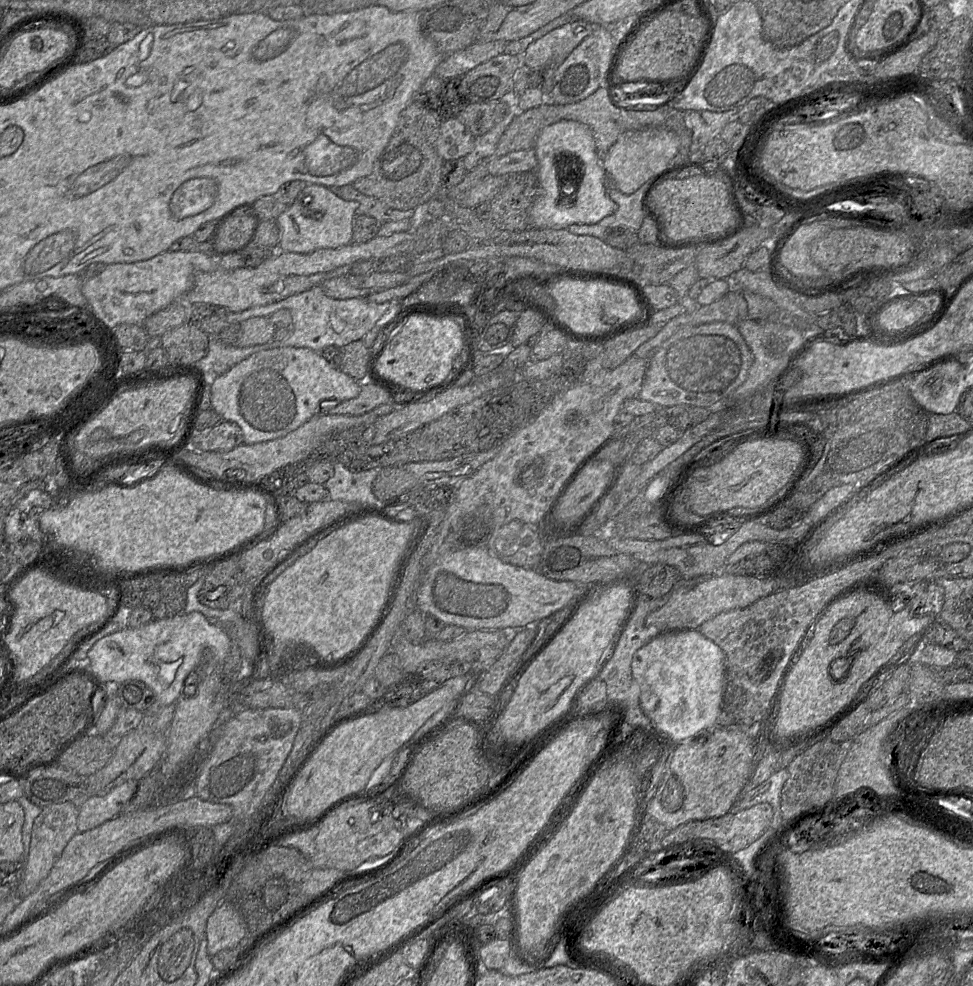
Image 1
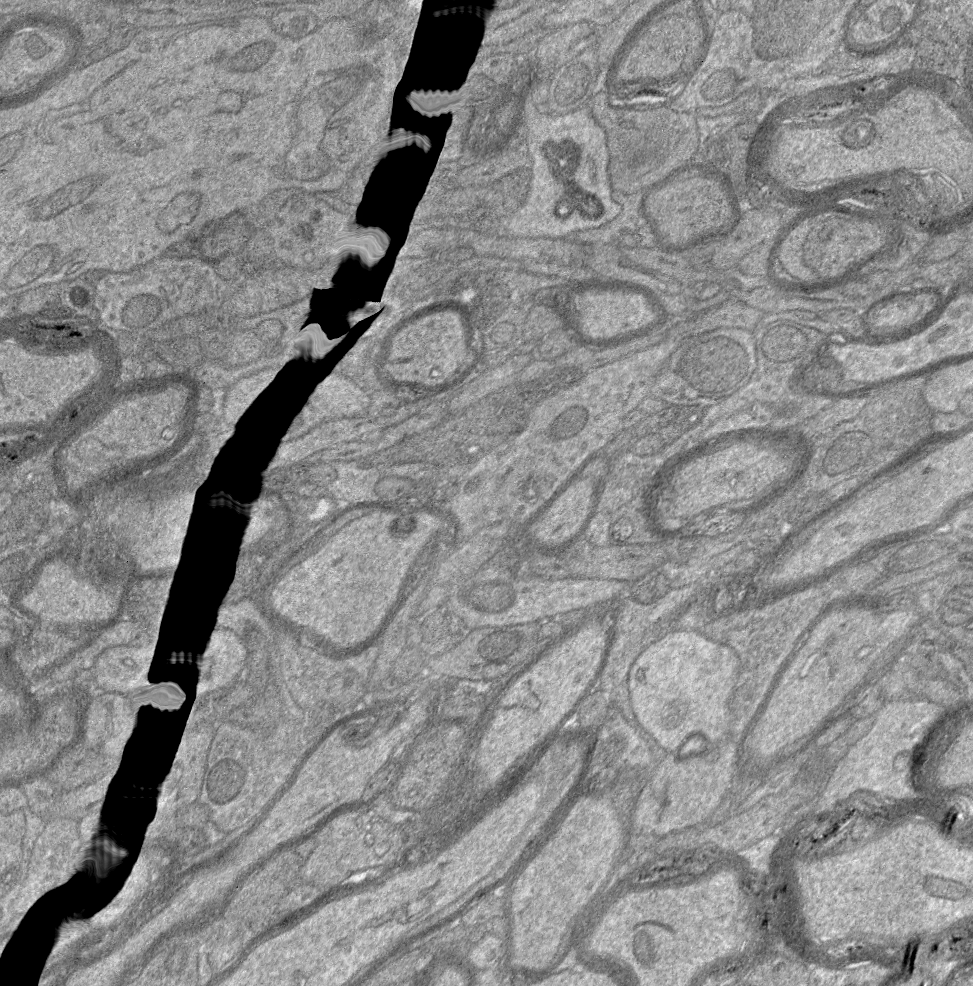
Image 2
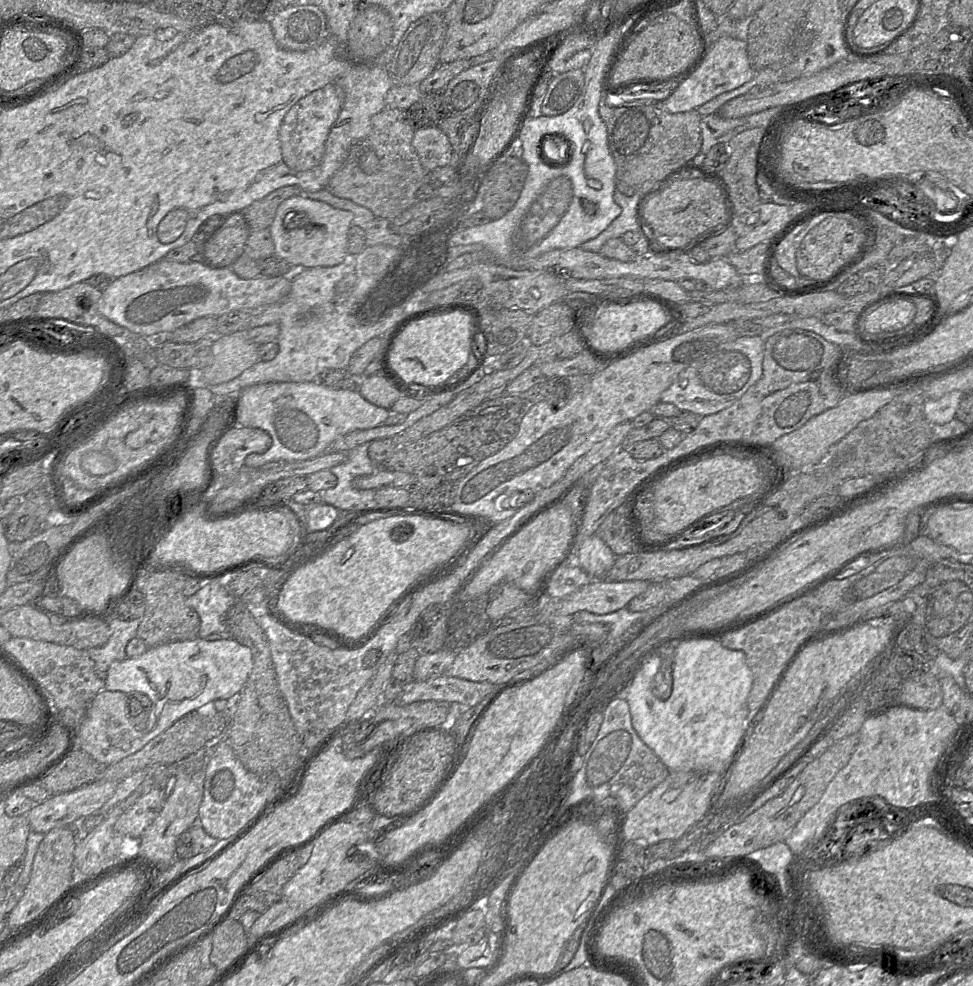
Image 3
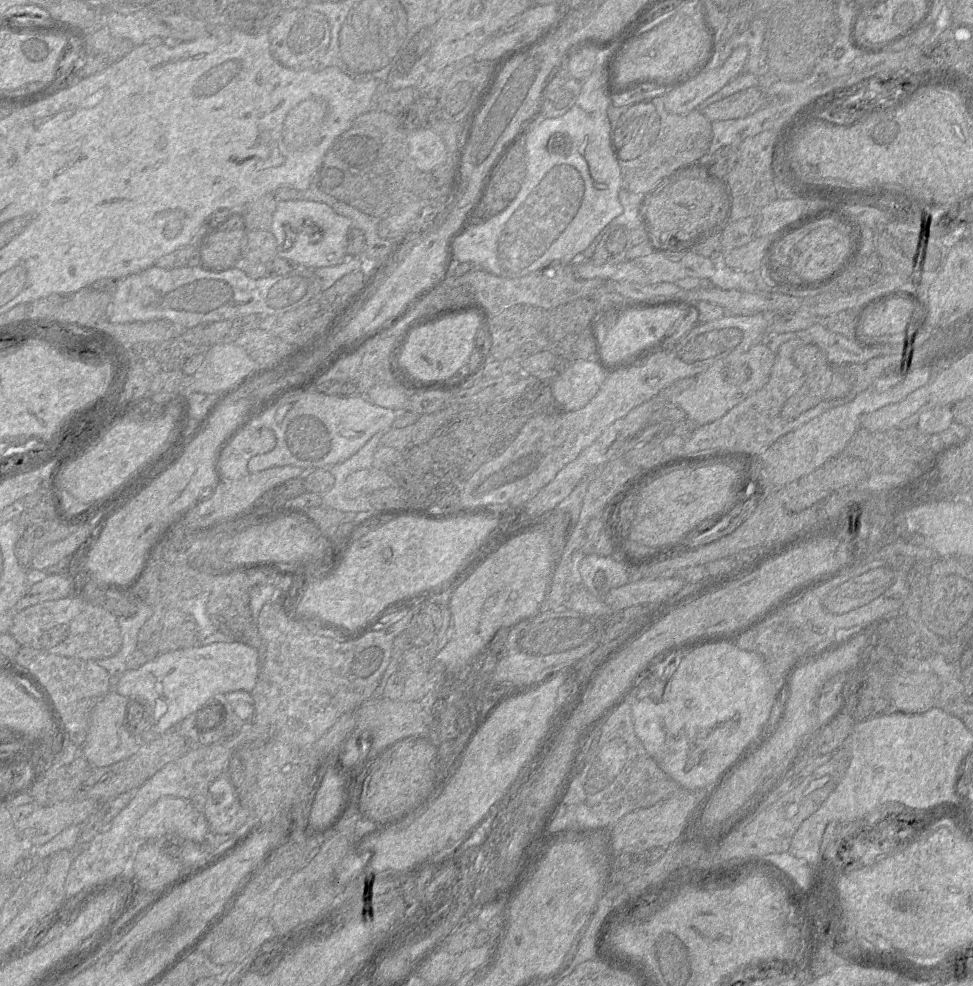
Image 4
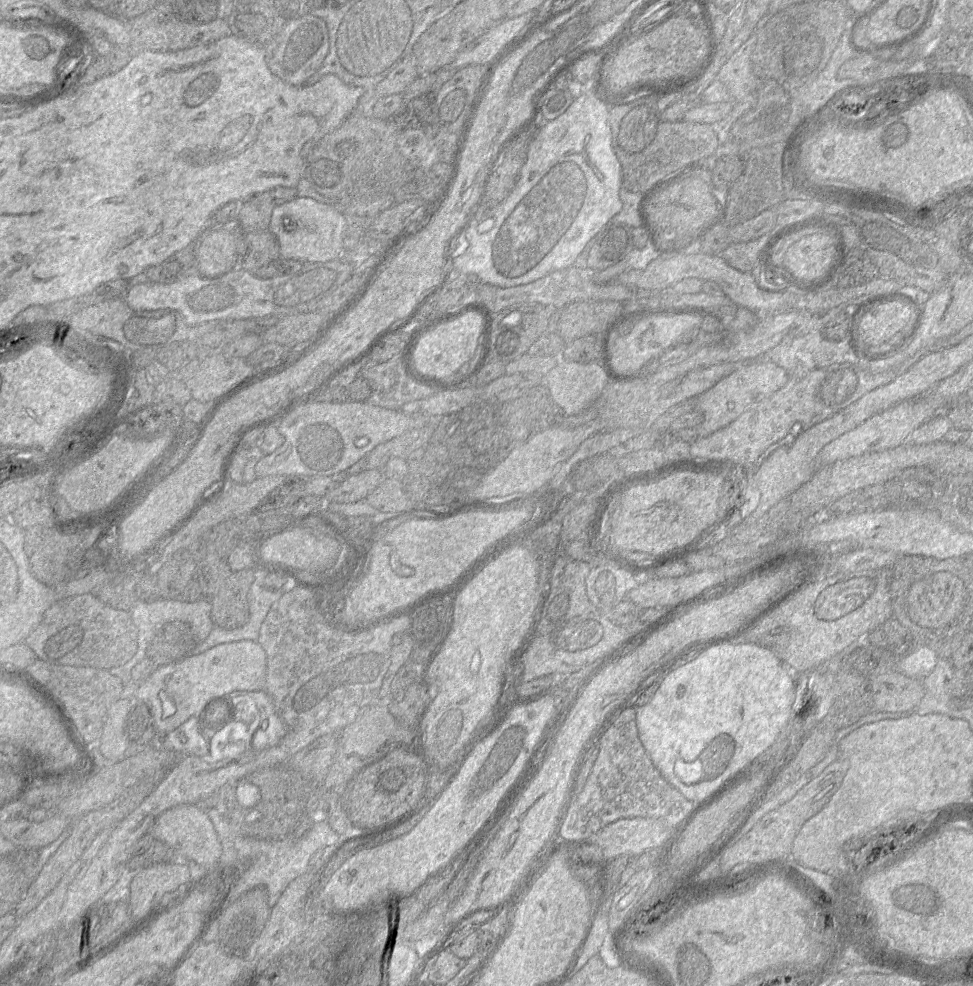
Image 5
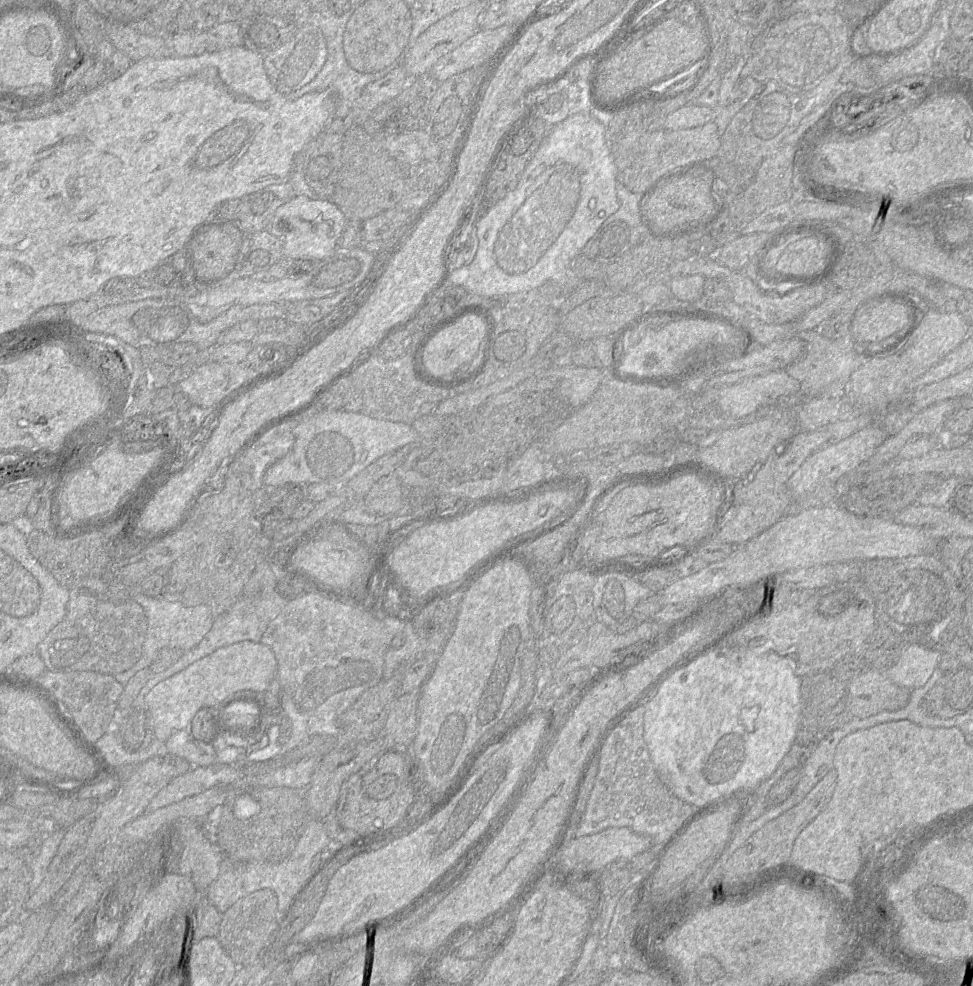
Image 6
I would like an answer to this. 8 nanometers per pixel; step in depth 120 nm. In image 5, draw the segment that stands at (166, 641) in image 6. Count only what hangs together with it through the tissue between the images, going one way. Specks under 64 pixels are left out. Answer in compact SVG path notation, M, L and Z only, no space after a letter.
M201 597L194 602L185 602L176 599L164 598L160 598L152 602L145 602L137 599L129 613L134 625L137 628L137 651L134 656L125 664L108 670L112 675L120 678L124 685L128 684L129 682L133 682L131 679L132 668L146 657L146 650L154 637L156 629L161 627L163 624L172 621L182 621L189 624L195 636L196 645L207 638L214 626L211 619L211 602L204 597Z

